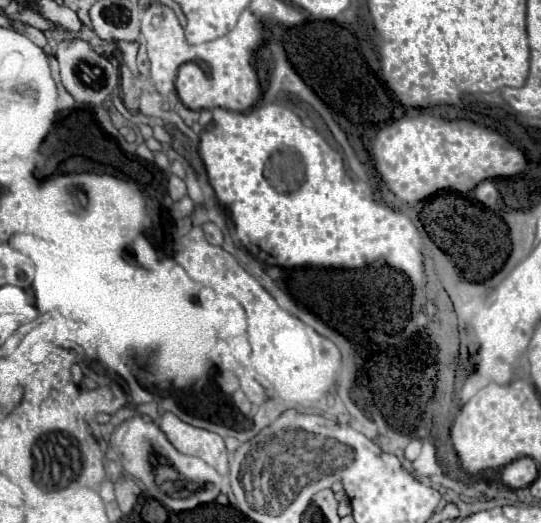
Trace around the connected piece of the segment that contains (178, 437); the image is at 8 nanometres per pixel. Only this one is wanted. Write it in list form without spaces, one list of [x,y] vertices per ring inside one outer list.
[[[171,412],[163,414],[157,424],[181,454],[205,460],[209,466],[217,468],[217,472],[223,476],[229,472],[229,454],[219,434],[189,426]]]

